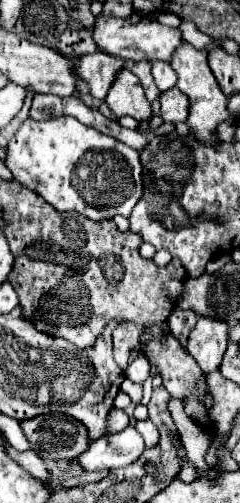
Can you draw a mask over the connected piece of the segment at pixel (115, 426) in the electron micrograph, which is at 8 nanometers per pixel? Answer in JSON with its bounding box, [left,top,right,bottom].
[104,408,128,436]

